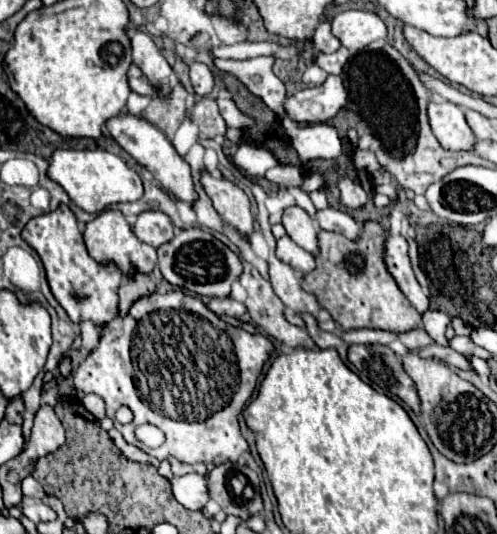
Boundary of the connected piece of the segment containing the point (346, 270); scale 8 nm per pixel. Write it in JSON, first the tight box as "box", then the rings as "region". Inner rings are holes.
{"box":[302,221,422,333],"region":[[[378,221],[362,223],[358,241],[352,241],[342,233],[318,233],[320,251],[316,255],[316,269],[302,277],[302,289],[314,295],[320,307],[326,309],[330,317],[344,329],[372,327],[402,333],[422,323],[420,313],[412,307],[396,285],[394,277],[388,273],[384,261],[386,235],[388,231]]]}

